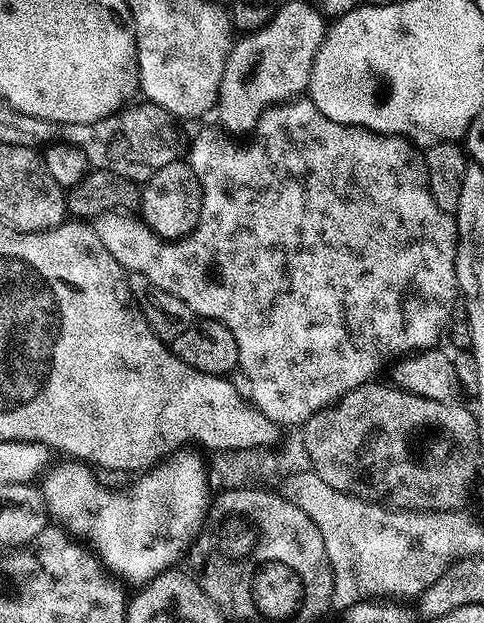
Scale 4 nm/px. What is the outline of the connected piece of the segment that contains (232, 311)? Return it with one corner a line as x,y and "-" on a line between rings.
308,96
282,102
263,112
252,131
253,138
254,142
247,146
237,146
234,143
237,141
222,128
199,132
194,140
194,154
198,159
193,159
192,165
200,180
202,207
196,228
186,238
160,238
146,227
141,217
130,212
101,214
99,218
93,219
92,225
104,248
112,252
123,270
148,276
148,280
164,288
164,292
180,296
180,300
184,300
184,304
188,304
195,315
224,323
232,336
236,336
238,370
250,381
249,401
262,410
264,416
278,423
279,427
298,428
316,412
334,405
348,392
377,379
374,377
382,365
385,367
420,350
433,350
441,343
438,342
441,338
443,341
455,317
454,310
456,314
456,307
460,302
456,284
458,229
454,223
454,214
445,214
436,200
432,200
423,151
408,138
400,138
397,134
378,134
374,130
365,130
362,126
336,124
336,120
328,120
328,116
324,116
324,112
320,112
320,108
316,108
316,104

